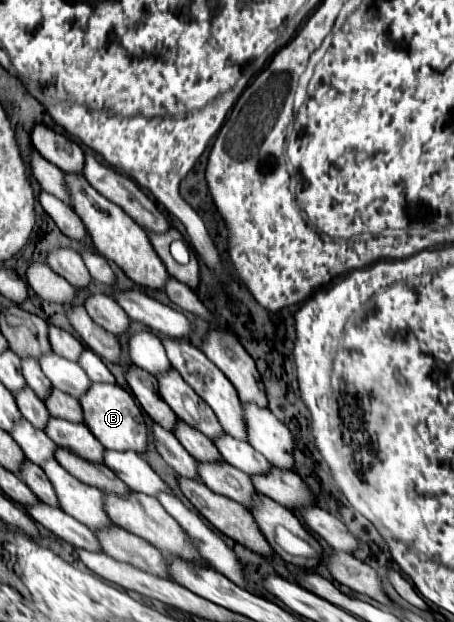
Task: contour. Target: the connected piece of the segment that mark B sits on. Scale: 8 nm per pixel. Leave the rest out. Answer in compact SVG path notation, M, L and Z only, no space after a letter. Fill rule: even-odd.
M92 384L90 390L80 398L84 410L84 422L90 432L102 442L106 450L132 450L136 454L146 454L148 446L148 430L136 400L116 384ZM144 424L144 432L142 430Z

